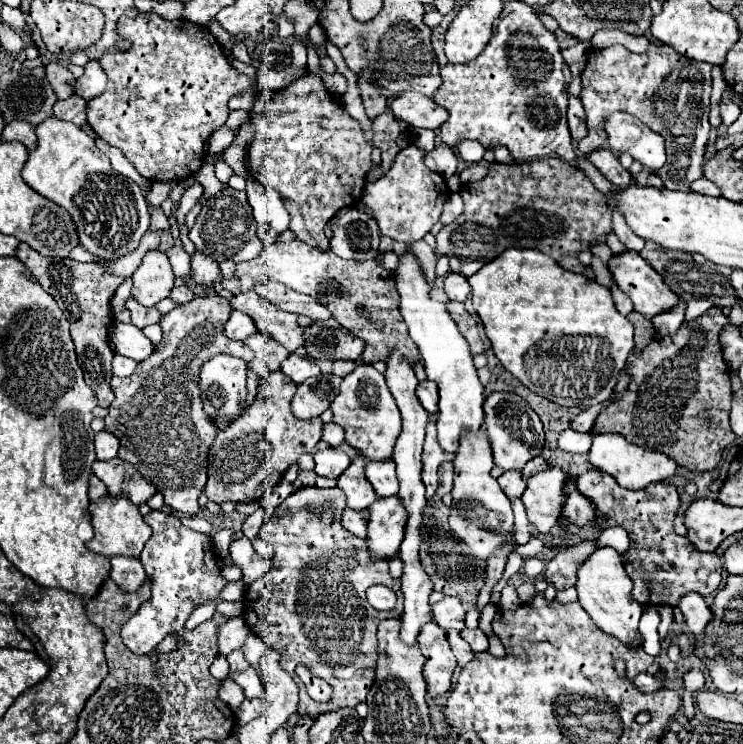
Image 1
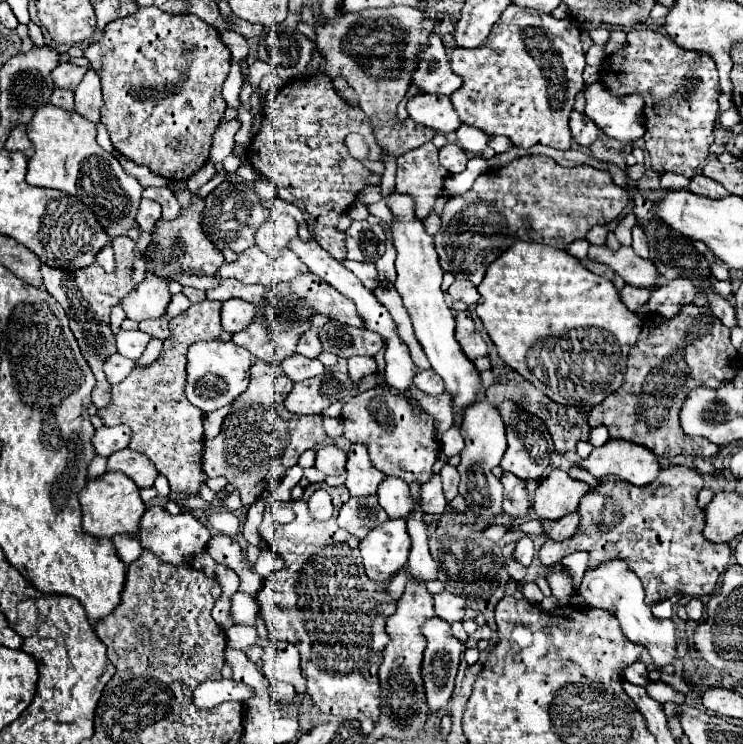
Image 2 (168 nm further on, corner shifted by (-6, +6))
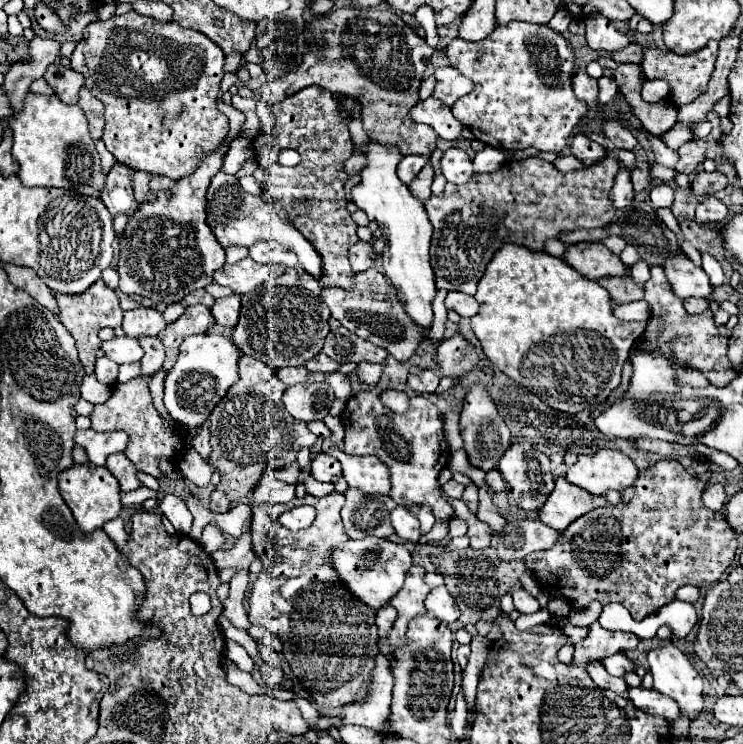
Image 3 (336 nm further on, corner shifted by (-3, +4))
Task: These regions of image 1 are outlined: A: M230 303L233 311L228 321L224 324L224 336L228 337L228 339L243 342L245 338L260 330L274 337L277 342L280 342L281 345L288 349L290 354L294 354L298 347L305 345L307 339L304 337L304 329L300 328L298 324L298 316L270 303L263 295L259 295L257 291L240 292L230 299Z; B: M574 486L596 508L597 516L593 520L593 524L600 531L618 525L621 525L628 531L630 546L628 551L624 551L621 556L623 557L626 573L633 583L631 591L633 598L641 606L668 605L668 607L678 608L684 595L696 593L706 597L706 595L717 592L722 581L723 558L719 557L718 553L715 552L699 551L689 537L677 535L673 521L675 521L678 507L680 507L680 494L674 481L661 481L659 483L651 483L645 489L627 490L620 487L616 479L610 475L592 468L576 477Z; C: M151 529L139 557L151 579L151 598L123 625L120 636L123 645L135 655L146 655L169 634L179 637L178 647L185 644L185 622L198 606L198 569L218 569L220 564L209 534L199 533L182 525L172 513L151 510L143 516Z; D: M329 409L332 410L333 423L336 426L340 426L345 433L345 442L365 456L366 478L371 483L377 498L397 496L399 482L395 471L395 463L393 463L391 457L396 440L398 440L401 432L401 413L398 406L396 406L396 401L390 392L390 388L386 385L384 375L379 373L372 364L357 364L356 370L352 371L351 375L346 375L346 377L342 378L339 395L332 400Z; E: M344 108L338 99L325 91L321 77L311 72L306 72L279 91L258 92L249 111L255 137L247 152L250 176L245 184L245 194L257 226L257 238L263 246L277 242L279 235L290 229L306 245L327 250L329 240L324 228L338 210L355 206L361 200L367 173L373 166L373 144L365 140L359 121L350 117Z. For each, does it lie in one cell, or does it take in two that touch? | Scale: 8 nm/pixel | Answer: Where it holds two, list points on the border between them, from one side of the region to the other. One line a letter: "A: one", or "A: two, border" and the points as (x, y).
A: two, border (233, 310), (237, 309), (245, 312), (257, 329)
B: one
C: one
D: two, border (365, 458), (370, 458), (373, 461), (390, 459)
E: two, border (250, 175), (270, 187), (284, 201), (284, 206), (290, 217), (289, 228)

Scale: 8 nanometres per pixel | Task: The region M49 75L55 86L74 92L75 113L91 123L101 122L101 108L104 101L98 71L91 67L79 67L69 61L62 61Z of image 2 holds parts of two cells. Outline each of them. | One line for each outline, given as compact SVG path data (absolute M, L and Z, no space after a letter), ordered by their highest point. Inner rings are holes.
M62 61L49 75L53 79L55 86L73 92L84 78L84 74L86 74L88 69L89 67L86 66L79 67L69 61Z
M90 67L73 92L75 95L75 113L91 123L101 122L101 108L104 101L100 73Z

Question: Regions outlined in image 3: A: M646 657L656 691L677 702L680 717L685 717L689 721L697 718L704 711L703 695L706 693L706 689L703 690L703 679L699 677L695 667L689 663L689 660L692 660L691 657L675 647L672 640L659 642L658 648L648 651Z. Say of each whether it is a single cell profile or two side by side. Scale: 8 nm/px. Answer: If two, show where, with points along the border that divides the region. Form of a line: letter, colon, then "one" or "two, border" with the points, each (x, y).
A: one

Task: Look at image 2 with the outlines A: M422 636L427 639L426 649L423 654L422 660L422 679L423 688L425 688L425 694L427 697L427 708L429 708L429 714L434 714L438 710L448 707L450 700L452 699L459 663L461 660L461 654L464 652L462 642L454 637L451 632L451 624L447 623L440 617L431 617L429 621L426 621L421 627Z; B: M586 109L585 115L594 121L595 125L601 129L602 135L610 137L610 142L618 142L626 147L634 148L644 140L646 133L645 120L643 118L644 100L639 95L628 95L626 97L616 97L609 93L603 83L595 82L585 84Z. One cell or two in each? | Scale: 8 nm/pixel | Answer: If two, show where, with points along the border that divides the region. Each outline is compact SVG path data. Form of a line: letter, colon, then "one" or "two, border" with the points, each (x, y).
A: one
B: one

